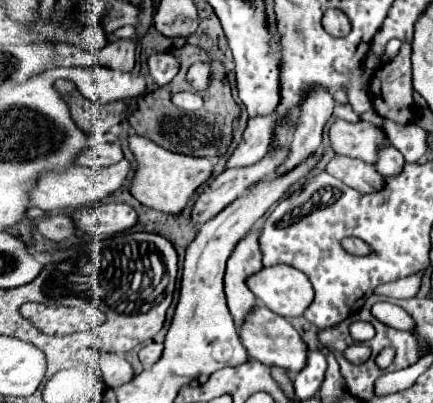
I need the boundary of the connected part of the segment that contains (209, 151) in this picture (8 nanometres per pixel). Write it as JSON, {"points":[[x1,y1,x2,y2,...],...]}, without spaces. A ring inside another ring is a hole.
{"points":[[212,61,212,69,214,69,214,75,212,75,210,87,208,87,208,91,202,93,202,97,206,97,206,107,200,109,200,115,186,113,186,111,178,109,176,105,172,107,170,105,172,96,170,85,161,86,155,89,154,93,150,93,150,97,138,99,138,109,130,115,134,132,174,153,200,155,200,157,222,157,232,143,232,123,240,117,240,105,232,99,224,65,220,61],[166,91,168,91,168,95,164,95],[150,103,154,103,154,105,150,105],[166,104,168,104,168,109,164,107]]}

